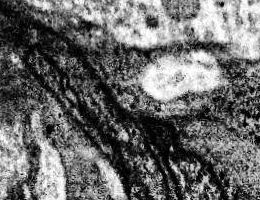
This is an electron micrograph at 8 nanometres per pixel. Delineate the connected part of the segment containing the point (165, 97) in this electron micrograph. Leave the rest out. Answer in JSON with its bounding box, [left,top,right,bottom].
[135,48,231,102]

